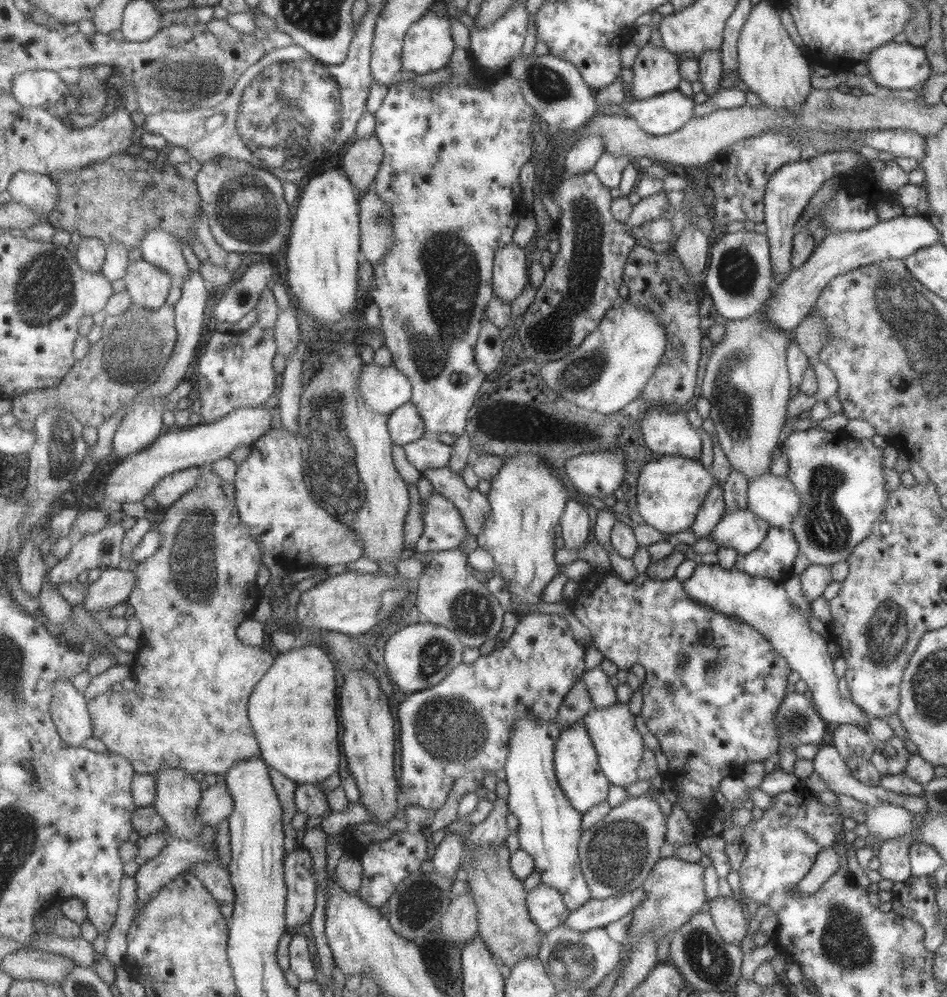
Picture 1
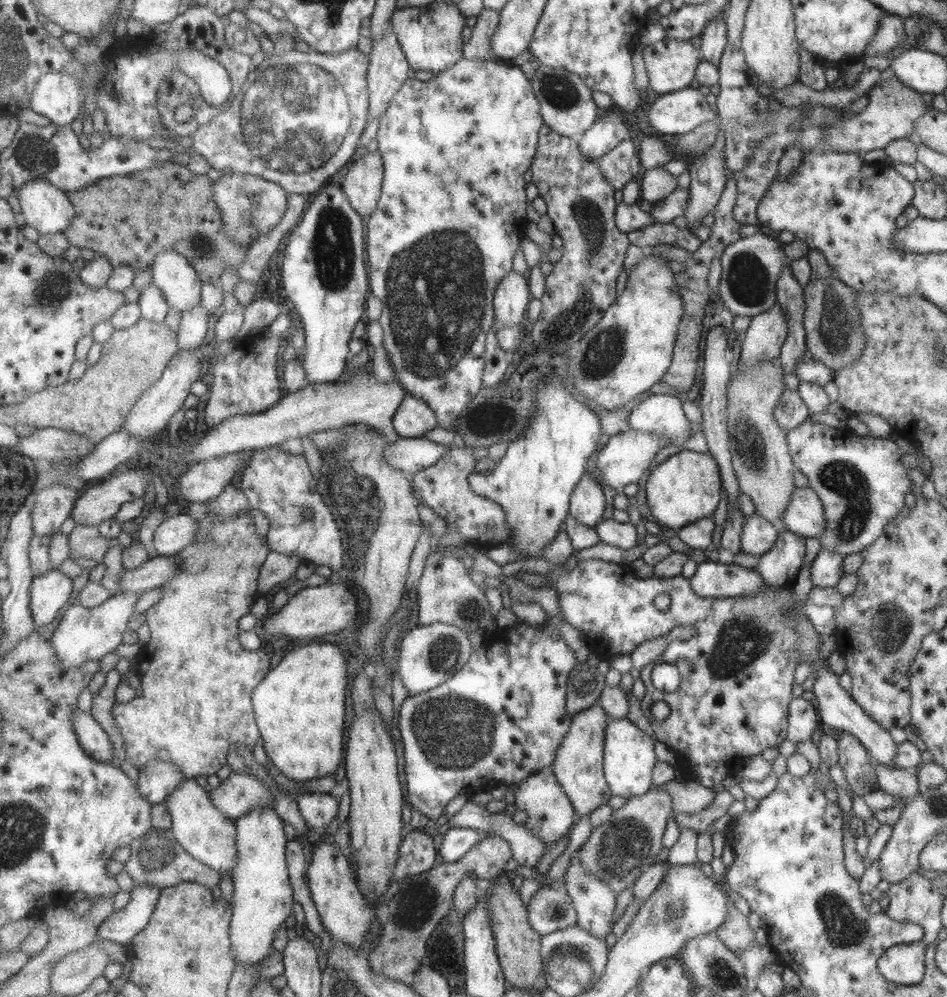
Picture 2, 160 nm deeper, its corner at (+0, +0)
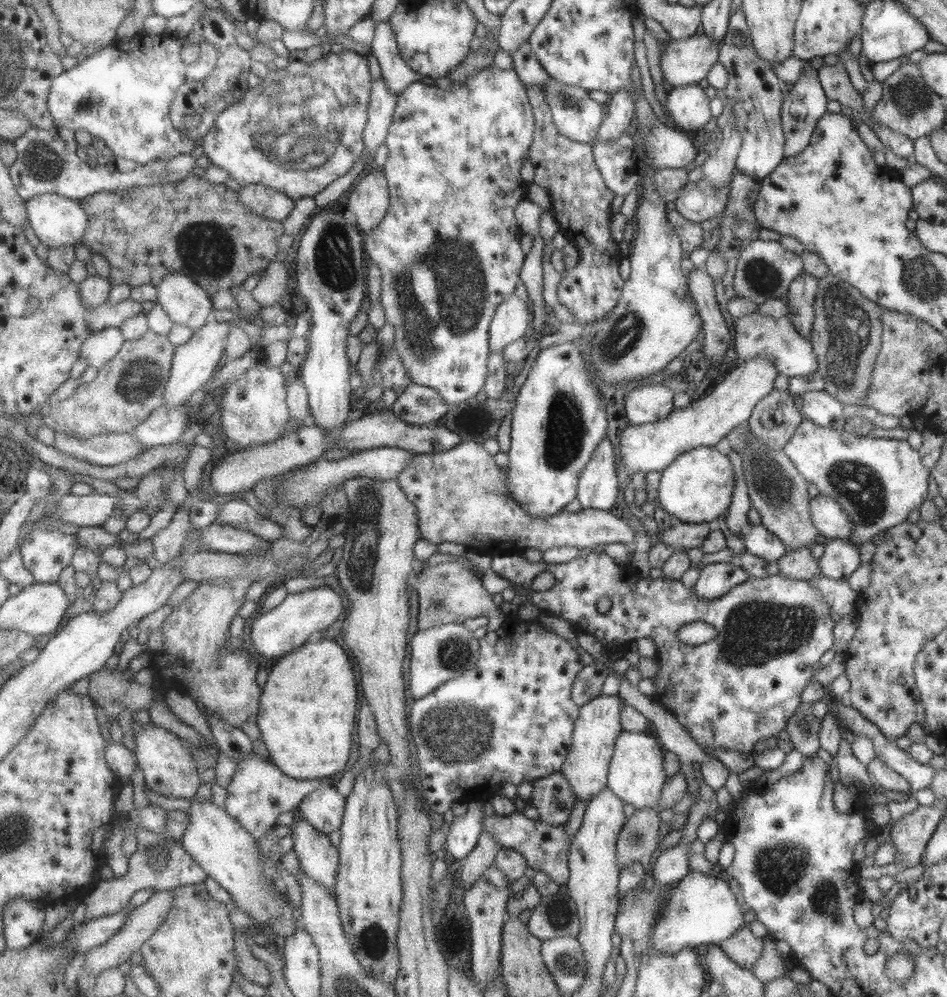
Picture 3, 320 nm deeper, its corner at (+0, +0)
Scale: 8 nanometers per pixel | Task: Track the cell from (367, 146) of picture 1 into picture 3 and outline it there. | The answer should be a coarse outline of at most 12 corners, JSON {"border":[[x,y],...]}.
{"border":[[376,165],[351,190],[345,207],[363,234],[388,215],[389,183]]}

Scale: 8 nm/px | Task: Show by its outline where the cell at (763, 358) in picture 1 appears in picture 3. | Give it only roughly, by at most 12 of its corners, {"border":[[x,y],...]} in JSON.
{"border":[[746,428],[750,506],[786,548],[813,546],[808,482]]}

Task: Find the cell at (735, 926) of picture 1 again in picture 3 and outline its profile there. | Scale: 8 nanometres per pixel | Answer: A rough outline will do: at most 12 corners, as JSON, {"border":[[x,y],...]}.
{"border":[[744,923],[717,945],[731,962],[751,971],[762,939]]}

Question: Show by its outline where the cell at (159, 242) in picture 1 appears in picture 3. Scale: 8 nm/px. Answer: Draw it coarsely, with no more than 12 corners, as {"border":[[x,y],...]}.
{"border":[[173,273],[159,302],[175,324],[194,332],[214,310],[212,296],[191,277]]}

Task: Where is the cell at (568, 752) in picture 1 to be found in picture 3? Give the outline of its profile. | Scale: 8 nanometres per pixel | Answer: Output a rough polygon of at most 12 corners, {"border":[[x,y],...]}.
{"border":[[620,694],[579,707],[561,776],[577,802],[606,786]]}

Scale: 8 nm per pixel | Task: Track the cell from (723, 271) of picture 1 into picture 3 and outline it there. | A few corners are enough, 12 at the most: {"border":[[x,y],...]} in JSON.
{"border":[[757,238],[735,265],[735,298],[783,299],[799,255]]}

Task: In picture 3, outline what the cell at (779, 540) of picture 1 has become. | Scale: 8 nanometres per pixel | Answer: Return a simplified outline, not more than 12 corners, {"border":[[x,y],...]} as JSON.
{"border":[[806,546],[785,554],[777,574],[807,581],[820,575]]}

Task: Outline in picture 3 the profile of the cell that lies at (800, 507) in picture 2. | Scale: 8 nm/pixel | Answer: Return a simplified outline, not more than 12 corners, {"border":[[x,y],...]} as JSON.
{"border":[[818,494],[809,520],[821,536],[847,540],[853,524],[843,507]]}

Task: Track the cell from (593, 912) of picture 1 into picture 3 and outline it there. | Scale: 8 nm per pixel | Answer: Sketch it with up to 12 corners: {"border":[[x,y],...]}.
{"border":[[699,839],[662,850],[652,866],[655,886],[673,885],[703,855]]}

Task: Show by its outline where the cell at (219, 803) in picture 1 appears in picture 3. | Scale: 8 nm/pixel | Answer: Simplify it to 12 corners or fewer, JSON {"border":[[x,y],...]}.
{"border":[[251,752],[226,811],[261,840],[331,780],[298,780]]}

